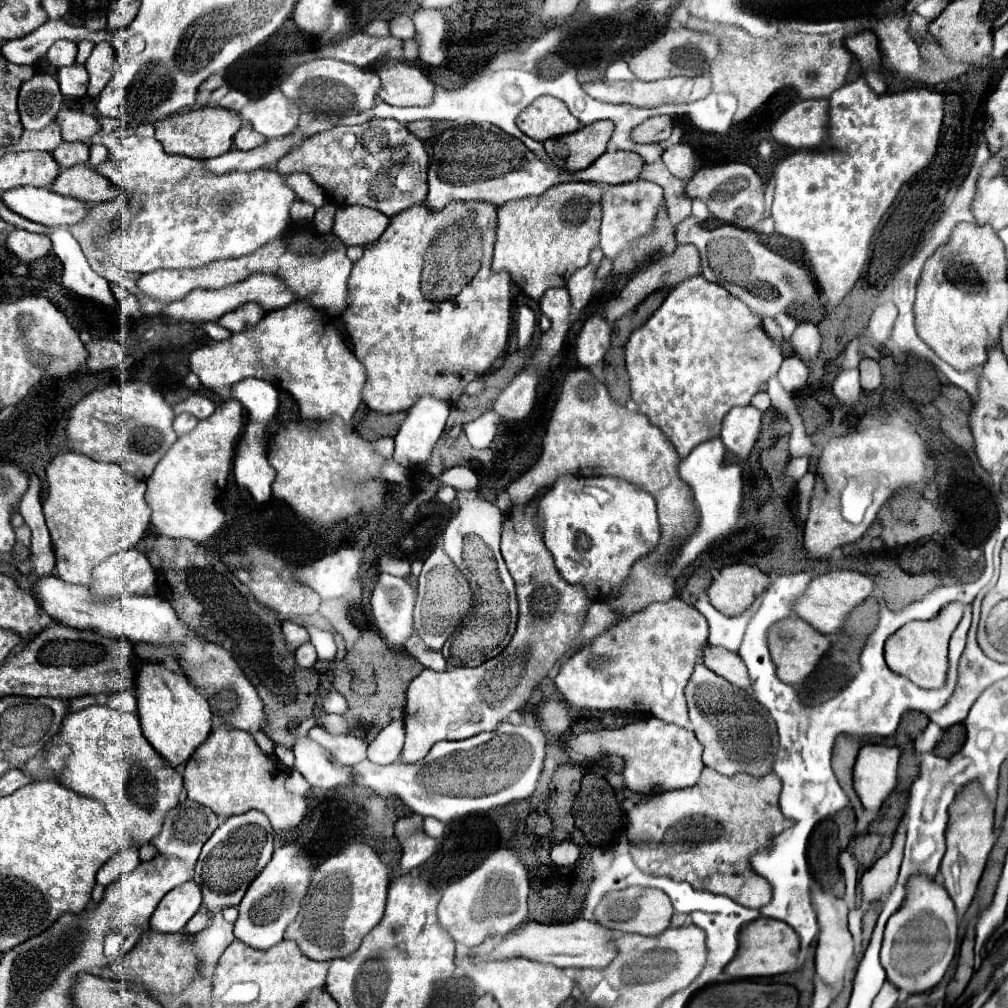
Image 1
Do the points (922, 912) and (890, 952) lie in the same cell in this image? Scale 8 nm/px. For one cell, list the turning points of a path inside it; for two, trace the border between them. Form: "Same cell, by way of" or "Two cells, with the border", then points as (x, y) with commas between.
Same cell, by way of (891, 952)

